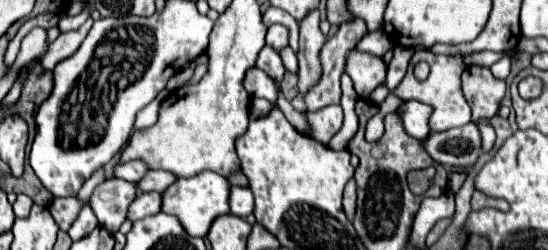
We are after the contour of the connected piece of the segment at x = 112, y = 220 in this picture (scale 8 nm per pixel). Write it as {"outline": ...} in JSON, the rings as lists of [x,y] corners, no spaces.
{"outline":[[[108,178],[104,184],[100,184],[94,190],[90,198],[90,206],[100,226],[114,234],[120,230],[122,222],[128,218],[128,208],[136,196],[138,196],[136,182]]]}

